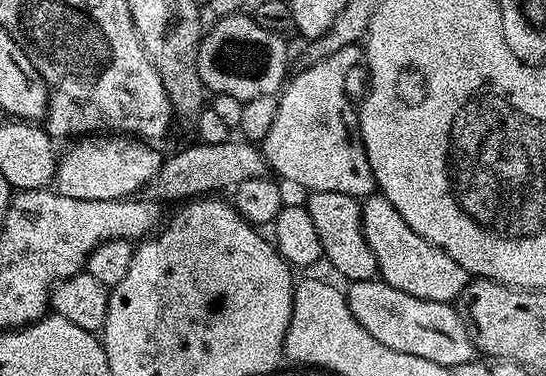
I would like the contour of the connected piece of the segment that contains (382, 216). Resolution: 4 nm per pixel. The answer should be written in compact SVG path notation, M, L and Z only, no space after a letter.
M374 192L361 202L361 231L365 233L371 252L375 252L377 274L380 281L391 284L391 288L399 288L399 292L407 292L411 296L419 296L419 300L435 300L436 302L456 303L463 288L471 281L471 275L451 260L443 248L423 240L403 216L387 200L385 195Z

